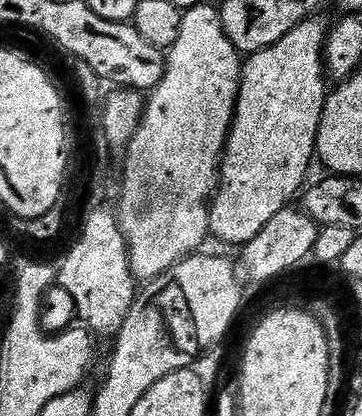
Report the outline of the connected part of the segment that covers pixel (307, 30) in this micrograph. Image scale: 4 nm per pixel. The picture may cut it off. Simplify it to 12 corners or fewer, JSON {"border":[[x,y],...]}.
{"border":[[319,17],[244,62],[210,234],[296,202],[329,94]]}

